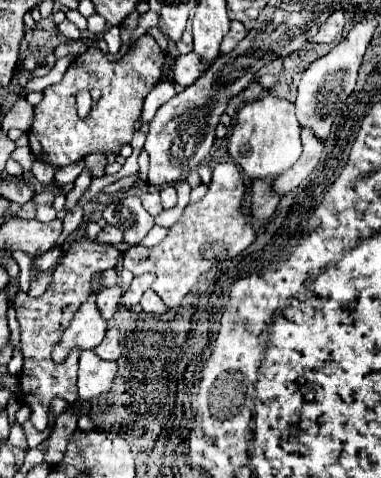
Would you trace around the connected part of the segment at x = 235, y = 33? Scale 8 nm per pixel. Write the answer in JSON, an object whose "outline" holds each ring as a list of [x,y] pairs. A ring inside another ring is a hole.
{"outline":[[[233,20],[233,22],[231,22],[231,30],[227,32],[227,36],[225,36],[223,44],[221,44],[221,54],[229,54],[229,52],[245,38],[245,34],[247,34],[245,26],[243,26],[241,22]]]}

